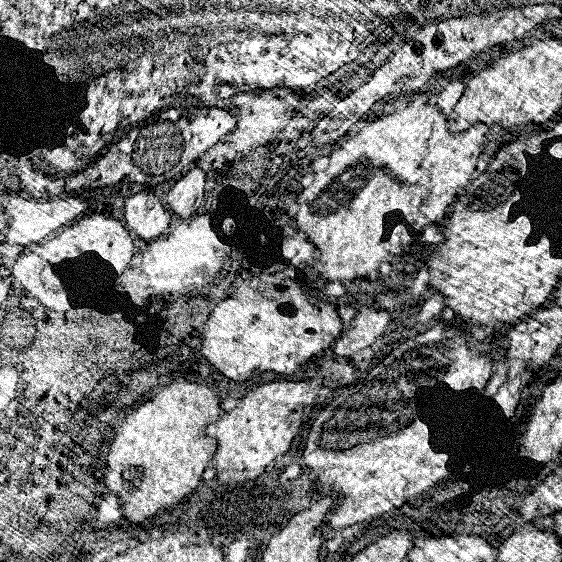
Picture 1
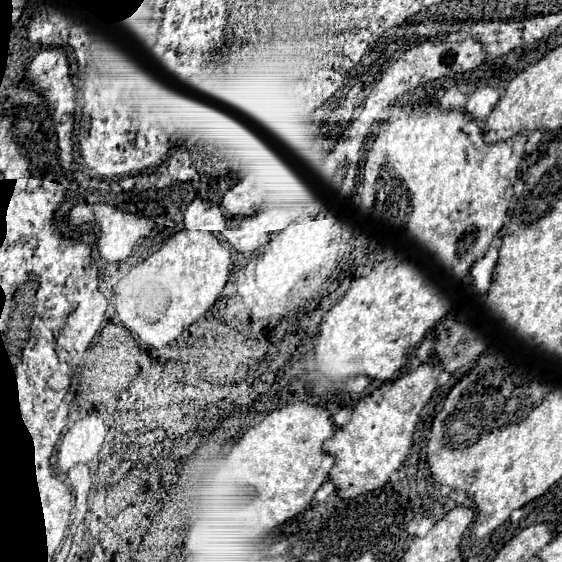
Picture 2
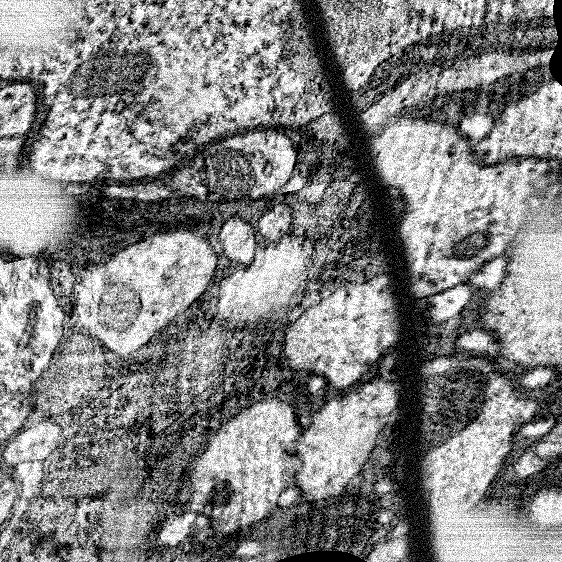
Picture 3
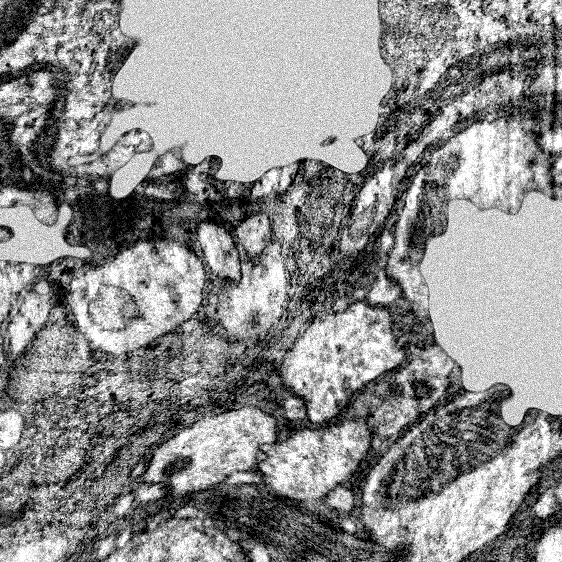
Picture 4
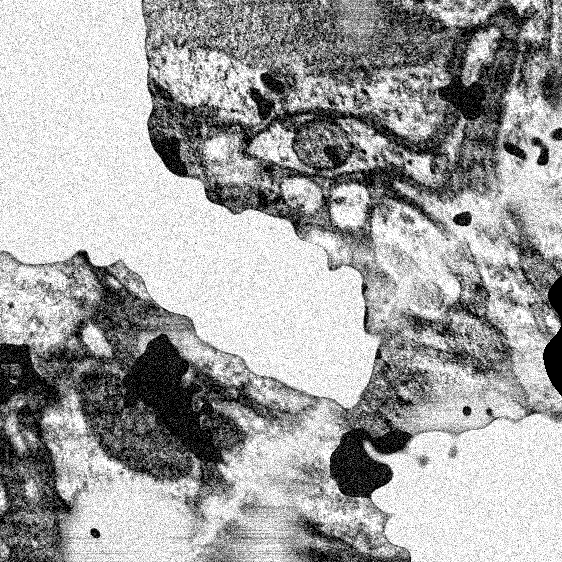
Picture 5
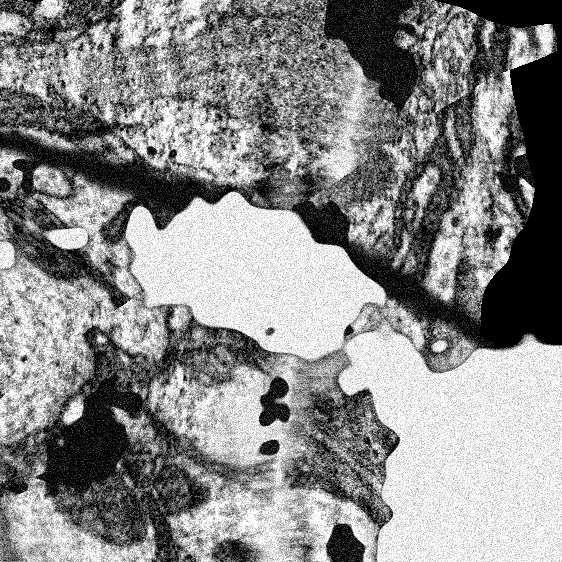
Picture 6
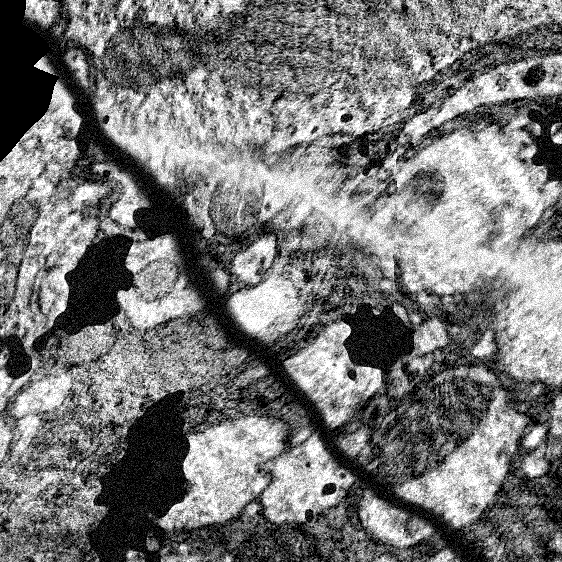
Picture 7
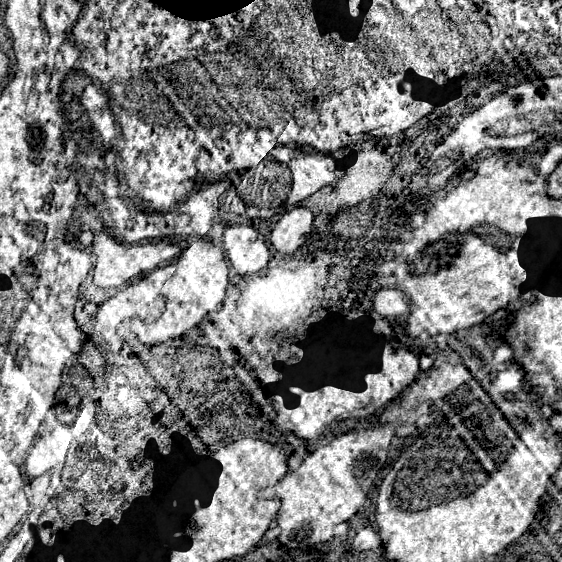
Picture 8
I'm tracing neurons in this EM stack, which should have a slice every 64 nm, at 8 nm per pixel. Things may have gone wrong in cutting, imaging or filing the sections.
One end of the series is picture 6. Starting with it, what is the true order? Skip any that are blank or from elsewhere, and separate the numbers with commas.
6, 5, 8, 1, 7, 2, 3, 4

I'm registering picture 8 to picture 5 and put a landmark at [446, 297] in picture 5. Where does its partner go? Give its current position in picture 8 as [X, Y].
[114, 326]

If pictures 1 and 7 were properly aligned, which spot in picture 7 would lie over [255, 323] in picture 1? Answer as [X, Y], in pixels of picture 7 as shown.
[321, 371]

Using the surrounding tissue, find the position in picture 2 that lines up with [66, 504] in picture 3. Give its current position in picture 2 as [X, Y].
[113, 517]

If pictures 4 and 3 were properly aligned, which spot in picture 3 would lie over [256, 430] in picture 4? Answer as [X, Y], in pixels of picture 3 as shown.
[285, 423]

